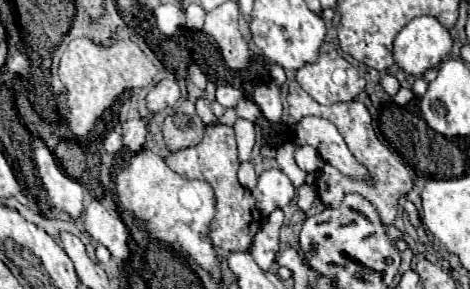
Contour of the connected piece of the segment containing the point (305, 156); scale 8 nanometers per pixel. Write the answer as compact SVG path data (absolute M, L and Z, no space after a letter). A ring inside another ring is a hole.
M300 146L296 152L296 164L306 172L318 172L324 166L324 160L318 156L318 152L310 146Z

